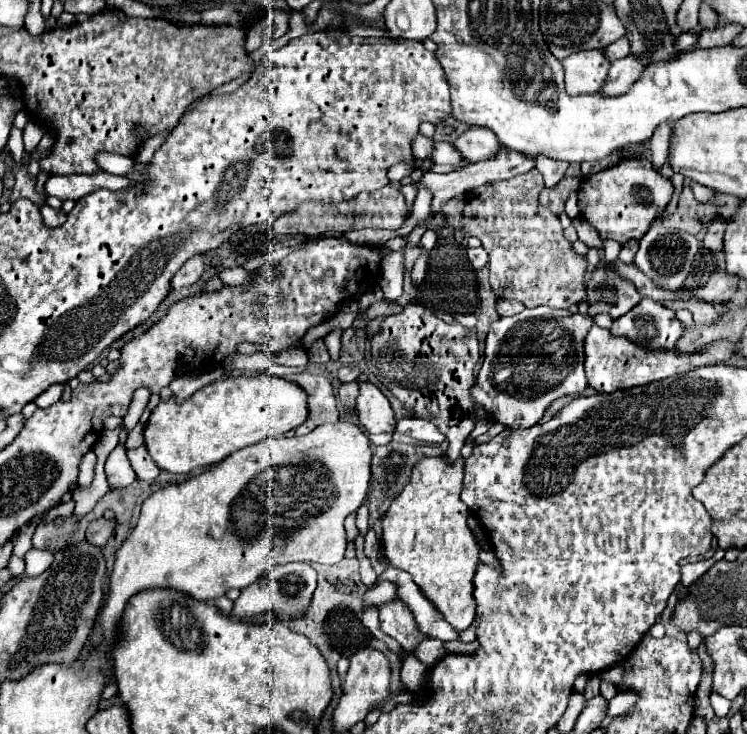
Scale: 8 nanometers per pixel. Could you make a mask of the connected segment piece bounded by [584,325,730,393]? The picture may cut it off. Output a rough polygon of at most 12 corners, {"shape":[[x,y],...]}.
{"shape":[[592,325],[588,387],[632,389],[726,361],[726,341],[704,353],[646,351]]}

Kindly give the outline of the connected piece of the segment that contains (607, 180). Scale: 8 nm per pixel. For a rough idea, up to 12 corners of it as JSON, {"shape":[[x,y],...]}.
{"shape":[[644,158],[582,179],[580,215],[600,239],[640,239],[672,183]]}

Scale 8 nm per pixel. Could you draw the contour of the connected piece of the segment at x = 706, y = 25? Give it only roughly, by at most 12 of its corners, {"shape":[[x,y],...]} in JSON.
{"shape":[[706,3],[700,7],[700,27],[718,29],[718,15]]}

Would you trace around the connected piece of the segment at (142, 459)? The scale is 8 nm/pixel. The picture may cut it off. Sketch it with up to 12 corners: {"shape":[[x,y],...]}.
{"shape":[[144,445],[126,455],[138,479],[154,481],[160,469]]}

